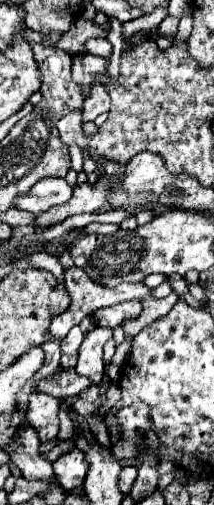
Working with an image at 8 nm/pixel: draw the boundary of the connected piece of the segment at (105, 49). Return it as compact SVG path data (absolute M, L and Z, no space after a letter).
M92 38L86 42L86 50L84 52L90 52L90 54L98 54L102 58L110 58L112 54L112 44L108 38Z

